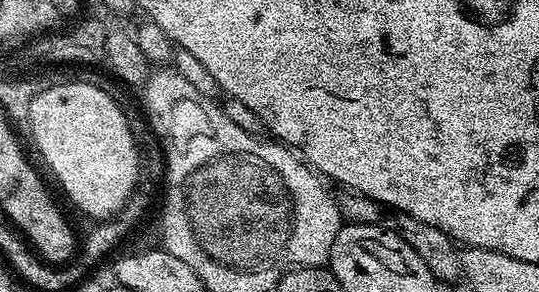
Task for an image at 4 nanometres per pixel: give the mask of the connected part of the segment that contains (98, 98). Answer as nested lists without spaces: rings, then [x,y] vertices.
[[[70,78],[62,85],[52,86],[50,89],[36,94],[31,100],[28,130],[30,130],[31,138],[34,139],[35,146],[38,147],[39,154],[42,155],[43,162],[50,167],[51,174],[58,179],[58,184],[66,191],[67,198],[70,199],[84,215],[91,216],[91,221],[109,220],[110,217],[116,215],[120,209],[130,201],[131,196],[135,195],[137,188],[134,187],[138,184],[138,164],[140,168],[140,149],[130,129],[130,123],[126,121],[126,113],[122,111],[121,104],[119,104],[109,92],[105,92],[97,83],[85,84],[82,80],[72,80],[72,78]]]

